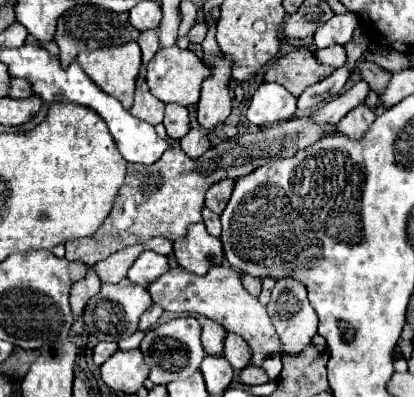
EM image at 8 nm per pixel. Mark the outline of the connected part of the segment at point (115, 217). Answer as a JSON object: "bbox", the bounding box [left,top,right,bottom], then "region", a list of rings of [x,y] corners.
{"bbox":[66,117,336,265],"region":[[[308,117],[302,119],[288,119],[274,127],[266,127],[260,133],[246,133],[236,139],[228,139],[216,147],[210,147],[200,159],[188,159],[180,149],[168,149],[156,163],[152,165],[138,165],[128,163],[126,181],[116,197],[114,209],[110,217],[100,225],[100,229],[92,237],[74,239],[66,243],[66,259],[70,261],[84,261],[86,265],[96,265],[98,261],[106,259],[108,255],[120,251],[122,247],[130,247],[136,243],[146,243],[152,237],[166,237],[176,241],[186,235],[192,223],[202,221],[202,207],[204,207],[204,193],[210,185],[230,177],[240,179],[254,169],[266,165],[272,159],[292,157],[296,151],[314,145],[318,139],[336,133],[336,125],[324,123],[318,125]]]}

